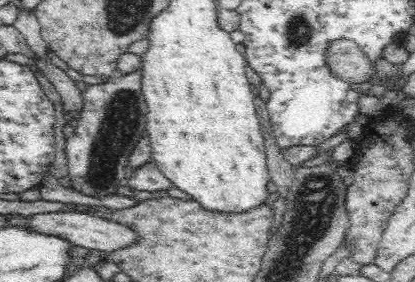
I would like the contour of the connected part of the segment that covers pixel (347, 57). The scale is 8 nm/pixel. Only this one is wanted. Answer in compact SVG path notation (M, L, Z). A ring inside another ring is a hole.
M335 40L329 44L328 63L337 74L354 83L363 81L371 69L371 59L351 40Z

